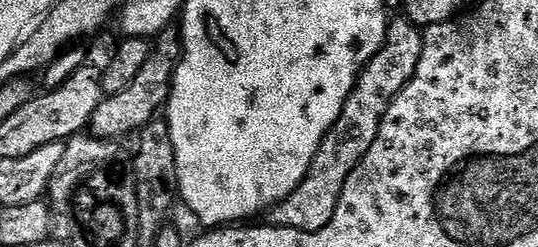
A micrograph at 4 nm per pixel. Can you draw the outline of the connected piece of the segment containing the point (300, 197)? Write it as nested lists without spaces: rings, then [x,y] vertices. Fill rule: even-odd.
[[[398,16],[395,21],[393,18],[389,22],[386,42],[362,70],[344,103],[344,111],[340,111],[340,119],[336,119],[328,135],[320,143],[320,151],[316,151],[316,159],[308,175],[300,183],[300,187],[296,187],[292,195],[288,195],[288,199],[279,201],[274,206],[273,224],[292,227],[296,231],[320,231],[320,227],[328,227],[328,223],[332,223],[332,215],[336,215],[336,203],[340,203],[340,195],[344,191],[344,183],[348,183],[348,175],[352,175],[360,159],[368,155],[368,147],[372,147],[380,123],[390,110],[390,102],[414,78],[414,72],[420,63],[423,30],[409,17]]]

